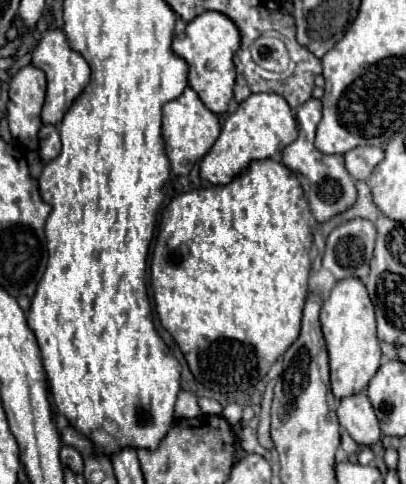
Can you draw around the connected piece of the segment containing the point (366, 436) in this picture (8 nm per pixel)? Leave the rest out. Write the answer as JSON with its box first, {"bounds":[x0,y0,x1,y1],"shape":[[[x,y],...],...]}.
{"bounds":[336,392,380,446],"shape":[[[364,392],[342,398],[336,412],[338,412],[340,426],[348,430],[348,434],[360,446],[372,446],[380,438],[380,426],[374,408]]]}

